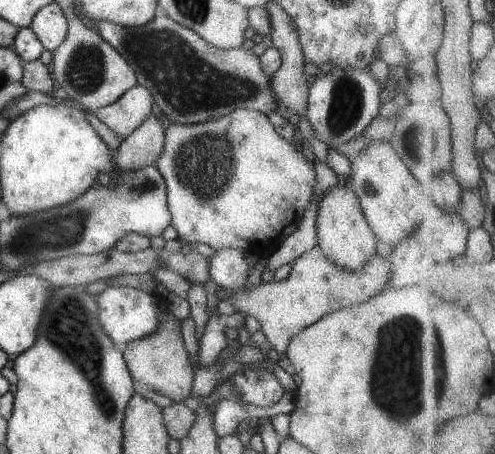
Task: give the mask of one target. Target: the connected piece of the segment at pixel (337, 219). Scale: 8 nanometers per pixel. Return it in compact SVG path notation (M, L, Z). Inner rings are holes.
M343 185L331 186L318 202L315 219L317 245L323 255L336 266L352 270L368 262L370 255L378 251L377 239L364 218L358 197Z

